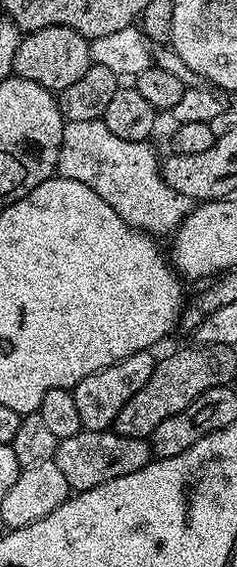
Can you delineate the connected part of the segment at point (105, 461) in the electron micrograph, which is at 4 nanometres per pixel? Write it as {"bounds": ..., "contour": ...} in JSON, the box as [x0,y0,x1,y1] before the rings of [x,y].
{"bounds":[55,429,154,492],"contour":[[[81,429],[74,437],[59,440],[56,445],[55,463],[62,469],[62,477],[66,477],[69,488],[73,492],[94,489],[106,481],[114,481],[114,477],[126,477],[126,473],[135,473],[154,456],[148,439],[122,437],[115,429],[106,431],[86,431]]]}

